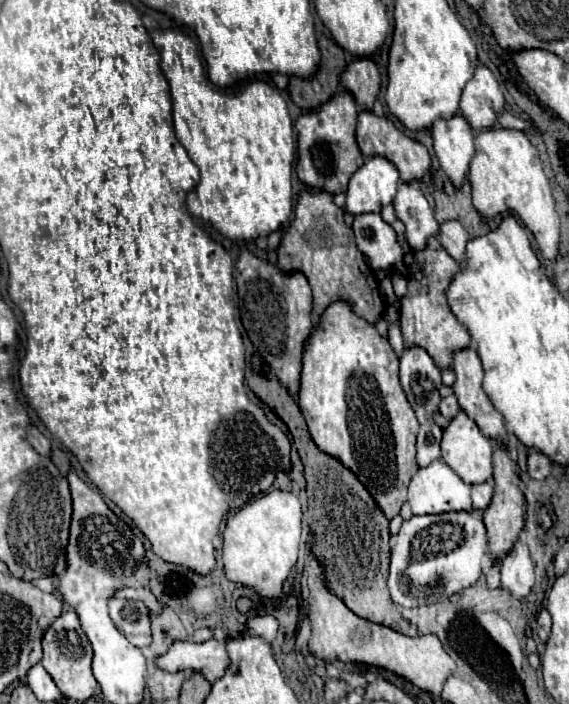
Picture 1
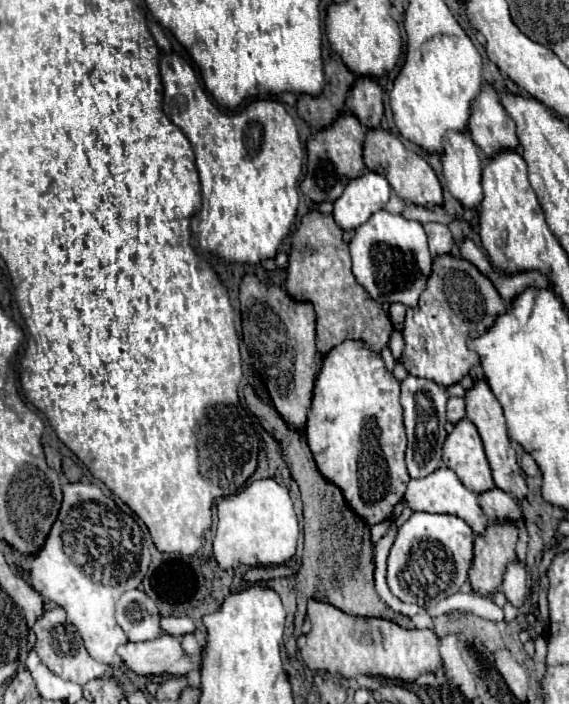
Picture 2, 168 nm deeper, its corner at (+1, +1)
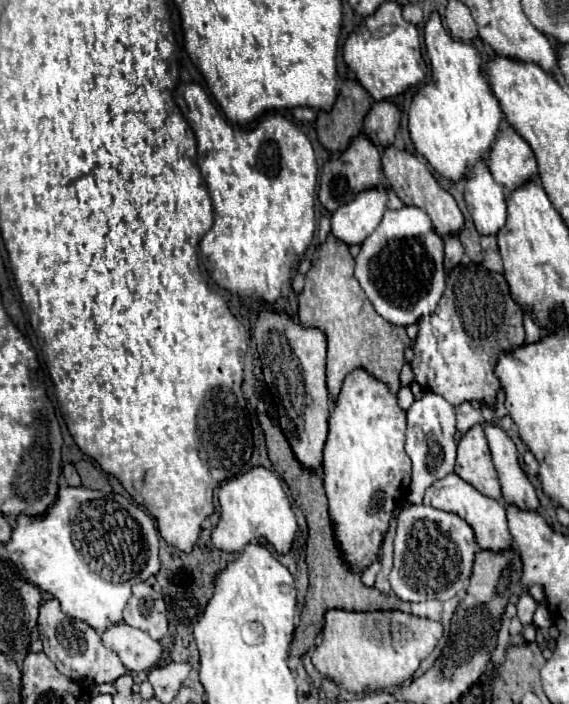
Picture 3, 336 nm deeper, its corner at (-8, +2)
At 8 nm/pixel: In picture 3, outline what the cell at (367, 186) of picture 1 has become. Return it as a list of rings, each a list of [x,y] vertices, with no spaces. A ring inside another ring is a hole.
[[[371,188],[371,190],[365,190],[365,192],[357,194],[353,202],[341,206],[341,208],[331,216],[331,234],[333,234],[337,240],[345,242],[347,246],[363,244],[363,240],[377,228],[379,220],[383,218],[385,204],[387,204],[387,196],[385,196],[385,190],[383,190],[383,188]]]

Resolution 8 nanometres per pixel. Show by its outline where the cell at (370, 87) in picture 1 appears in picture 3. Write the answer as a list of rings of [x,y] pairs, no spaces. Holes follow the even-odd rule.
[[[381,100],[375,102],[373,108],[369,110],[363,132],[379,150],[383,150],[393,144],[395,134],[399,130],[399,122],[401,122],[399,110],[391,102]]]

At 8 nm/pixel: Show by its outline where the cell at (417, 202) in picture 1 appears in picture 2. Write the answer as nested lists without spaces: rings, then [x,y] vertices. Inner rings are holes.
[[[430,223],[430,225],[426,225],[426,235],[428,235],[432,255],[442,255],[442,253],[452,251],[454,237],[452,237],[452,233],[450,233],[450,229],[446,225]]]

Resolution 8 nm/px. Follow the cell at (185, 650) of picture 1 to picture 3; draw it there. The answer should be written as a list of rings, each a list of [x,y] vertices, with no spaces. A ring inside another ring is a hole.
[[[125,622],[111,624],[111,628],[101,634],[101,640],[121,658],[127,670],[149,670],[159,662],[161,656],[161,644],[157,640]]]

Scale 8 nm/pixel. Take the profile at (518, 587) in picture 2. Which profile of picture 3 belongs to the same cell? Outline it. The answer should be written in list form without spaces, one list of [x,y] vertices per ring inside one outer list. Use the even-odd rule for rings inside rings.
[[[525,588],[525,592],[521,594],[521,598],[519,598],[519,602],[517,602],[517,618],[521,620],[521,624],[523,624],[523,626],[531,624],[535,608],[537,608],[537,602],[529,596],[529,590]]]

